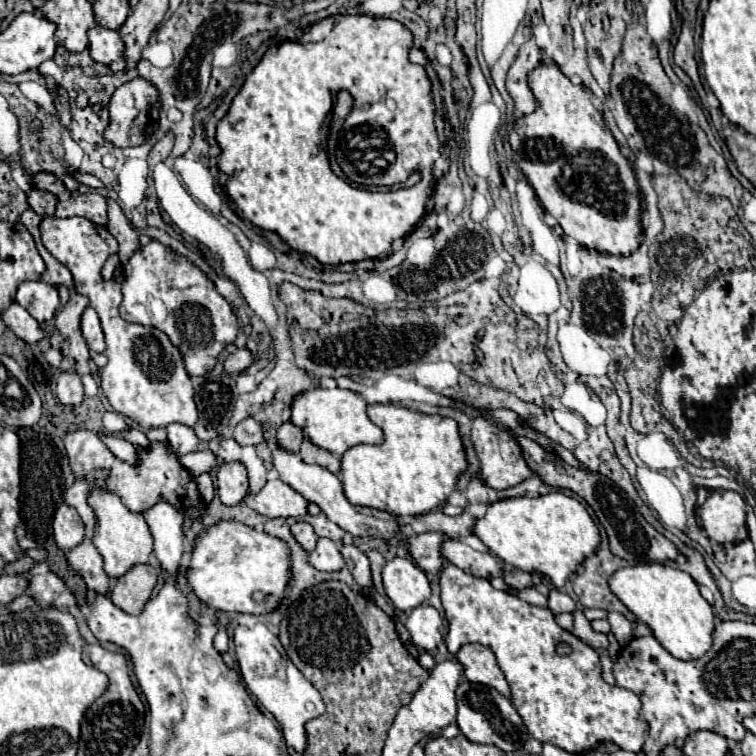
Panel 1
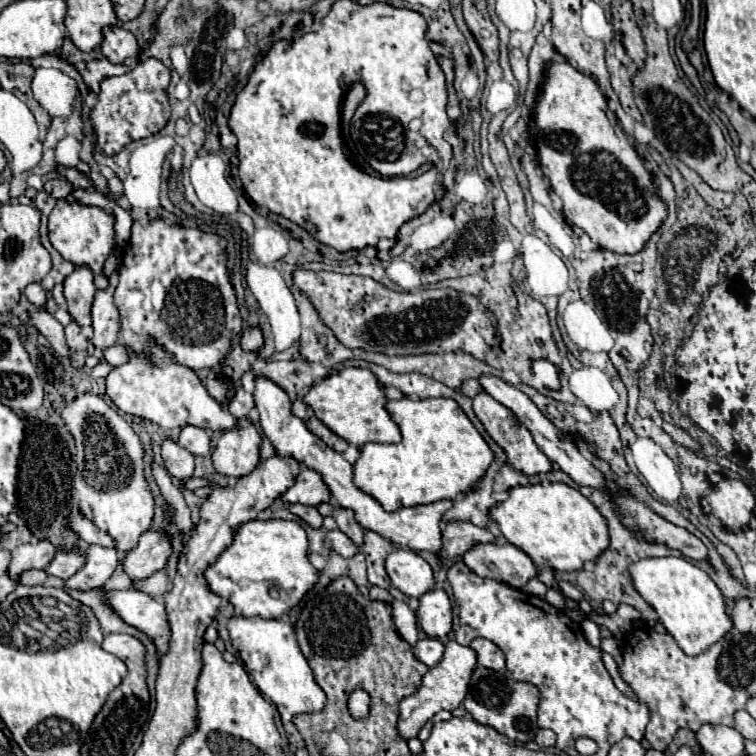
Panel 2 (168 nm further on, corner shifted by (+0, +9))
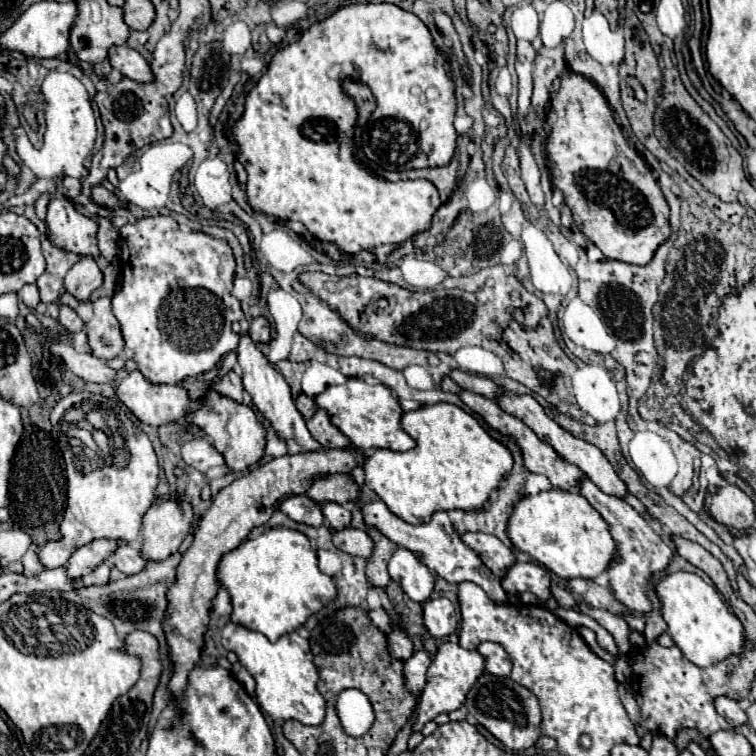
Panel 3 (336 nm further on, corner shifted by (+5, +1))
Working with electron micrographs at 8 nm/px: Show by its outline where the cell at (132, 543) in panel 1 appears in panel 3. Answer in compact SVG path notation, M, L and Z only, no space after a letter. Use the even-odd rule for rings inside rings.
M83 390L72 392L59 400L50 413L54 432L59 431L61 434L57 442L59 448L63 450L69 486L67 486L67 506L61 520L61 540L39 546L39 558L45 568L63 566L77 548L99 538L115 538L127 544L135 544L139 538L143 514L155 500L155 488L159 482L157 456L149 436L131 420L129 414L121 418L123 438L113 438L109 452L103 452L99 448L83 448L83 452L75 452L75 448L69 444L69 438L61 432L60 421L67 410L79 406L85 400L100 405L106 404L103 396Z

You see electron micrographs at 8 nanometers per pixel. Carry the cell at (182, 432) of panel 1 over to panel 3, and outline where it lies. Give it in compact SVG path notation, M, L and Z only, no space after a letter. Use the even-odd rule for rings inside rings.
M203 438L189 440L181 448L181 456L189 466L193 466L201 472L207 472L213 466L225 466L225 458L209 442L205 442Z

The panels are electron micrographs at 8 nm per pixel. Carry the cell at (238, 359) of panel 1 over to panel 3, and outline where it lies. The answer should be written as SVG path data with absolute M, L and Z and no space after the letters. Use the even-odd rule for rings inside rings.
M259 316L259 318L255 318L253 322L251 322L251 326L249 326L249 334L251 334L251 338L255 340L255 342L269 342L271 340L271 324L267 322L267 318L265 316Z

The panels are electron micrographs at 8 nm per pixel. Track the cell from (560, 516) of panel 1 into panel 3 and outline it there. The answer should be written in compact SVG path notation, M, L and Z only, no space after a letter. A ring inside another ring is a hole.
M565 490L523 496L513 508L507 532L515 548L529 554L535 562L543 564L547 570L565 580L595 578L619 558L617 544L603 516L593 506L589 506L587 498Z

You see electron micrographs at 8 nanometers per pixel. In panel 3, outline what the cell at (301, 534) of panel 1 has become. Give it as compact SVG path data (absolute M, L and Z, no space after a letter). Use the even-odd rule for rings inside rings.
M305 494L291 496L289 500L283 500L279 510L285 512L295 522L303 522L303 524L309 524L309 526L315 526L315 528L323 524L321 506L313 504L313 500L309 500L309 496L305 496Z

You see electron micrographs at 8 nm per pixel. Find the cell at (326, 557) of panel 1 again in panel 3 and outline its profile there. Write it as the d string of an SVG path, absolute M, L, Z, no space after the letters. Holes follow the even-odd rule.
M343 528L339 532L333 534L333 542L339 550L351 554L351 556L361 556L361 558L369 558L373 554L373 540L365 530L359 528Z

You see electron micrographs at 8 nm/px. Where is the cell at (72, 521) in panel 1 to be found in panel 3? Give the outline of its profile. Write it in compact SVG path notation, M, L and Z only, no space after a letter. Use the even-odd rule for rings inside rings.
M121 544L117 552L109 558L109 564L115 564L123 574L131 576L131 574L143 572L147 566L147 560L141 556L141 548L137 544Z

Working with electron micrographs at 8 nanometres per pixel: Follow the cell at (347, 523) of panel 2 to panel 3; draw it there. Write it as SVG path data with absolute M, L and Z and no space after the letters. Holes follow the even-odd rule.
M323 504L321 506L325 520L335 528L343 530L351 522L351 506L341 506L341 504Z

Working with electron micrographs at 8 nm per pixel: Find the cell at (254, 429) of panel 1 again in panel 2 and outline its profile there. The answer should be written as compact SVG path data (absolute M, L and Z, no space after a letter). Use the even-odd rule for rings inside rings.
M238 388L236 390L236 396L230 400L230 404L228 404L228 410L230 410L230 414L236 418L236 420L240 420L240 422L246 422L248 418L250 418L250 410L256 406L256 402L254 402L254 396L250 394L250 392L246 392L244 388Z

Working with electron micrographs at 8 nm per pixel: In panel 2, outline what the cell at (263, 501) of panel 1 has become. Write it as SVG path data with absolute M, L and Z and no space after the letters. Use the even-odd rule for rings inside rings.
M302 466L302 472L298 472L298 480L294 480L294 484L280 496L280 500L284 504L318 506L320 502L330 500L330 492L322 482L320 474Z

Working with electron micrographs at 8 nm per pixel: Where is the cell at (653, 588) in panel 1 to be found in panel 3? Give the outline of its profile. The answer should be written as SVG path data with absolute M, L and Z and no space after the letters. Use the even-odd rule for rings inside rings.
M689 572L667 574L657 584L657 596L661 600L661 612L669 626L669 634L681 648L683 656L695 666L711 666L729 658L731 654L741 654L745 646L745 630L739 618L721 600L713 584L707 584L701 576Z

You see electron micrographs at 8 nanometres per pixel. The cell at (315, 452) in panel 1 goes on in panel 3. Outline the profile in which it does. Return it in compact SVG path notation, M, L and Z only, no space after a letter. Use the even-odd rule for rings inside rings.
M317 410L315 416L307 420L307 428L323 448L345 448L349 444L349 438L339 432L325 410Z

